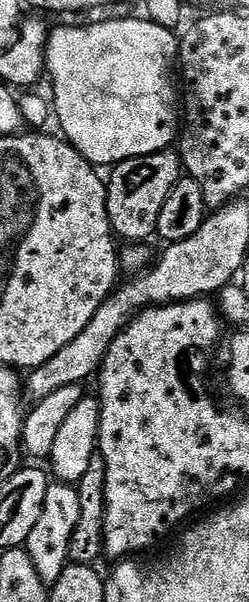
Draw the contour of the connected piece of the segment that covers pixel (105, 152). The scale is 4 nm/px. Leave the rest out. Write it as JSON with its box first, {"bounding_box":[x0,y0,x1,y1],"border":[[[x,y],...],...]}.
{"bounding_box":[46,17,180,168],"border":[[[145,17],[139,19],[106,19],[103,23],[94,23],[91,27],[58,27],[49,32],[46,40],[46,71],[48,79],[54,82],[52,107],[56,112],[56,123],[62,126],[61,134],[84,156],[95,168],[113,168],[115,165],[135,159],[141,155],[151,155],[157,151],[165,151],[175,146],[180,135],[180,91],[176,86],[176,64],[178,62],[178,45],[180,39],[169,27],[161,27],[151,23]]]}

